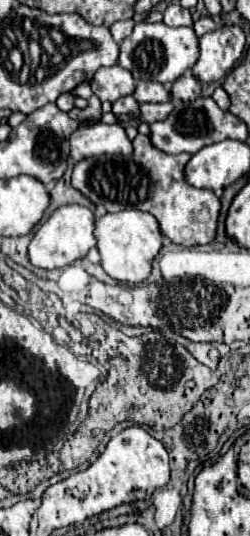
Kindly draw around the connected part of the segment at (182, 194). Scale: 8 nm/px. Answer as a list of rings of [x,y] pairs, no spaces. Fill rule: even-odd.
[[[137,134],[133,140],[135,152],[131,156],[105,154],[85,158],[75,164],[71,184],[93,204],[101,204],[107,212],[119,212],[125,208],[137,208],[157,218],[161,234],[181,246],[209,244],[215,238],[219,198],[211,190],[199,190],[185,182],[183,168],[191,154],[165,154],[157,150],[149,136]]]

